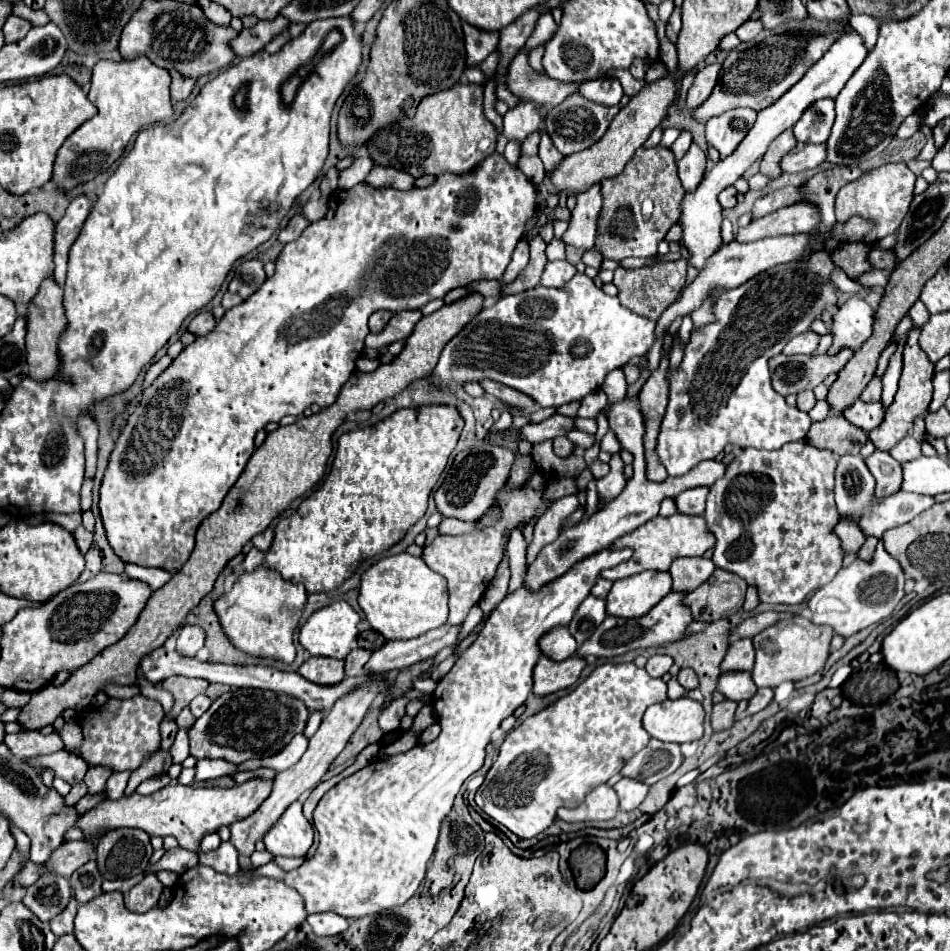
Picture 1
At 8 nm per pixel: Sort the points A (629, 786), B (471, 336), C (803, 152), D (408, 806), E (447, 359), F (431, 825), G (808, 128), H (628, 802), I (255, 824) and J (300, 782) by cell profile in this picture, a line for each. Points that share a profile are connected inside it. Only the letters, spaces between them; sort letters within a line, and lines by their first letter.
A H
B E
C
D F
G
I J

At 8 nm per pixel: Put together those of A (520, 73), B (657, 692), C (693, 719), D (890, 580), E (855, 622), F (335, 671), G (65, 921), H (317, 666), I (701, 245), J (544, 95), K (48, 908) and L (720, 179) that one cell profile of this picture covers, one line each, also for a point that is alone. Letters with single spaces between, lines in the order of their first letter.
A J
B
C
D E
F H
G
I L
K

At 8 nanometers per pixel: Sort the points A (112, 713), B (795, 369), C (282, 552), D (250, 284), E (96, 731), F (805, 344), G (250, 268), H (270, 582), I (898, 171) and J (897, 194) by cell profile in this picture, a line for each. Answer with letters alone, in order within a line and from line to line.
A E
B
C
D G
F
H
I J

